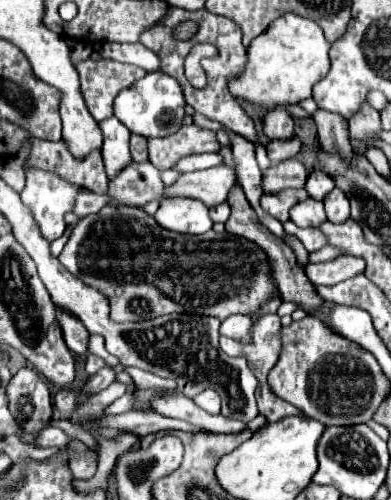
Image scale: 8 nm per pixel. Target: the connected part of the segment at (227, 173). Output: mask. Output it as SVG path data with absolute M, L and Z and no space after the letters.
M222 164L216 168L182 174L174 186L166 188L164 196L190 196L202 200L206 206L216 206L228 200L230 190L238 184L236 170Z

